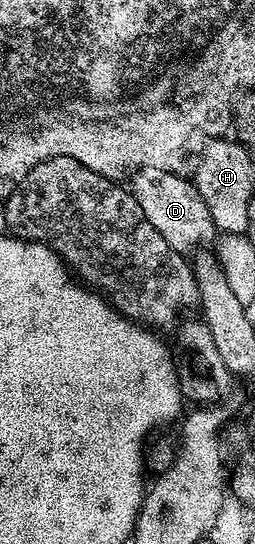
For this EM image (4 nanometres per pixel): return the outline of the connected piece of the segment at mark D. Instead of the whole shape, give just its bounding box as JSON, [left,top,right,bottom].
[131,171,215,255]

